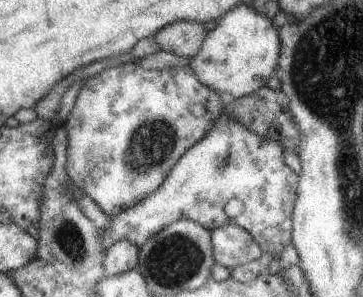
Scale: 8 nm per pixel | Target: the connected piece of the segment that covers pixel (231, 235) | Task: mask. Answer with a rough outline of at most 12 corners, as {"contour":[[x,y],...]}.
{"contour":[[233,220],[211,232],[214,262],[231,270],[263,253]]}

